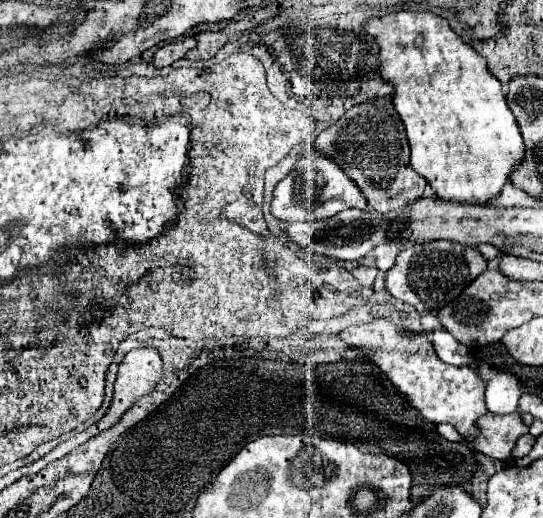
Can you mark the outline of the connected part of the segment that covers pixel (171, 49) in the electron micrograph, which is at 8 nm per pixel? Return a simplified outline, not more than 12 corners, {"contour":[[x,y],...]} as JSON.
{"contour":[[195,37],[157,49],[155,69],[173,65],[197,45]]}

